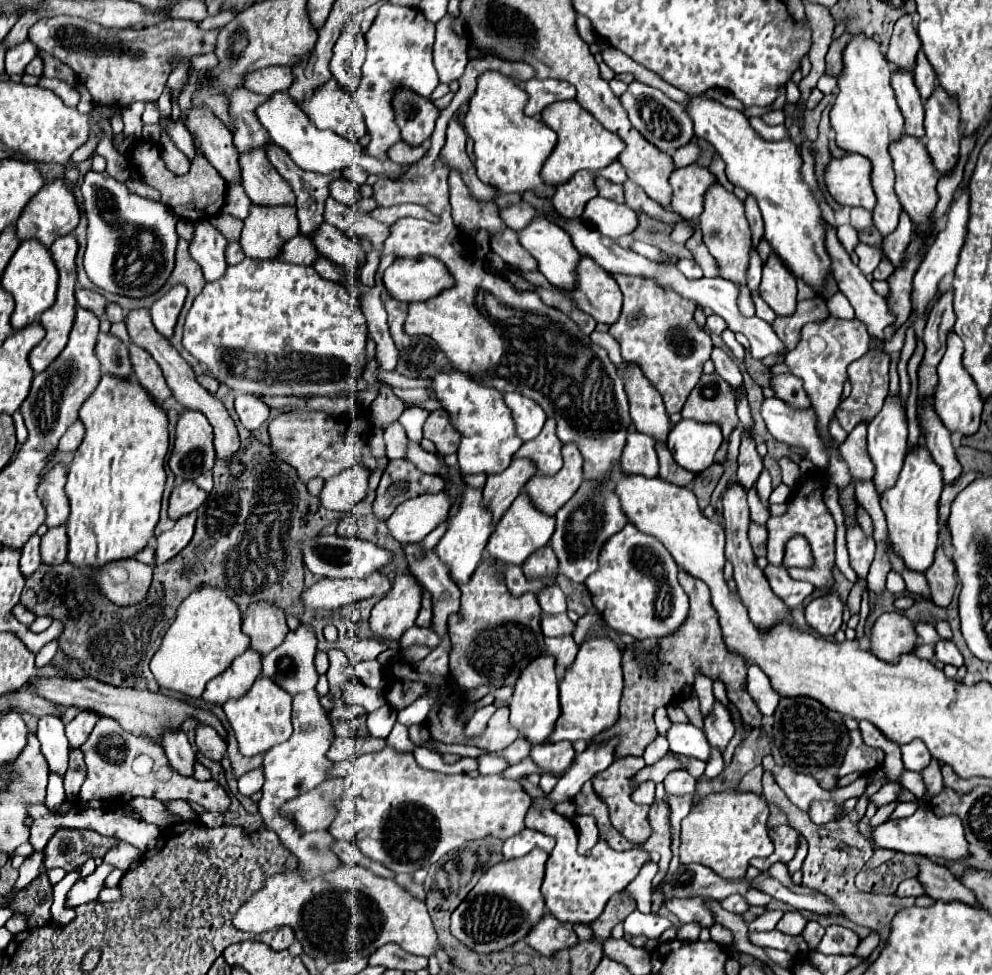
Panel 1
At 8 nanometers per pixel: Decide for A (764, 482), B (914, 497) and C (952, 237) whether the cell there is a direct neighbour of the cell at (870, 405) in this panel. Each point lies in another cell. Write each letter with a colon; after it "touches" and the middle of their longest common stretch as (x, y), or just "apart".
A: apart
B: apart
C: touches (885, 351)

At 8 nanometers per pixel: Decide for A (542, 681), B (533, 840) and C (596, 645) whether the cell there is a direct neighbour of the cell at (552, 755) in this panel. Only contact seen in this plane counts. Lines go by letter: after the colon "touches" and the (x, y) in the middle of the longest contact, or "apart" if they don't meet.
A: touches (540, 744)
B: apart
C: touches (561, 740)

